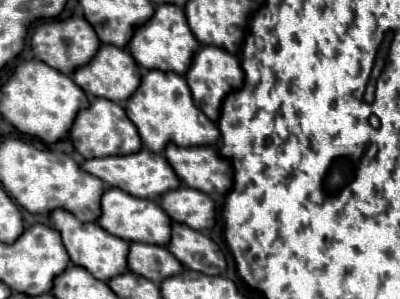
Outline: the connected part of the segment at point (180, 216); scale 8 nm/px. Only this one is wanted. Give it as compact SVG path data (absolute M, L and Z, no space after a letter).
M183 185L179 191L163 195L159 203L173 221L187 223L197 231L211 229L215 225L215 203L203 191Z

